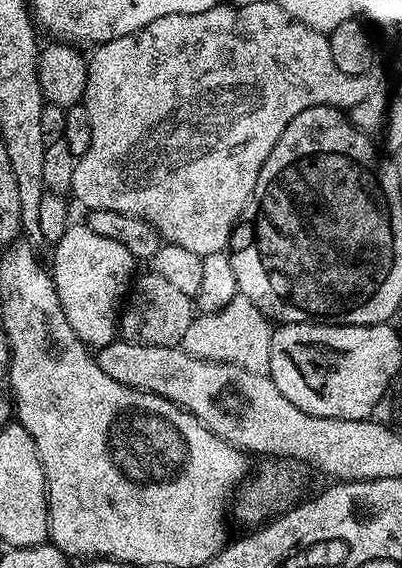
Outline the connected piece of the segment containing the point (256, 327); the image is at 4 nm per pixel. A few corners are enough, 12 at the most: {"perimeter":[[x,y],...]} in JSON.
{"perimeter":[[249,299],[195,316],[180,347],[269,374],[274,329]]}

